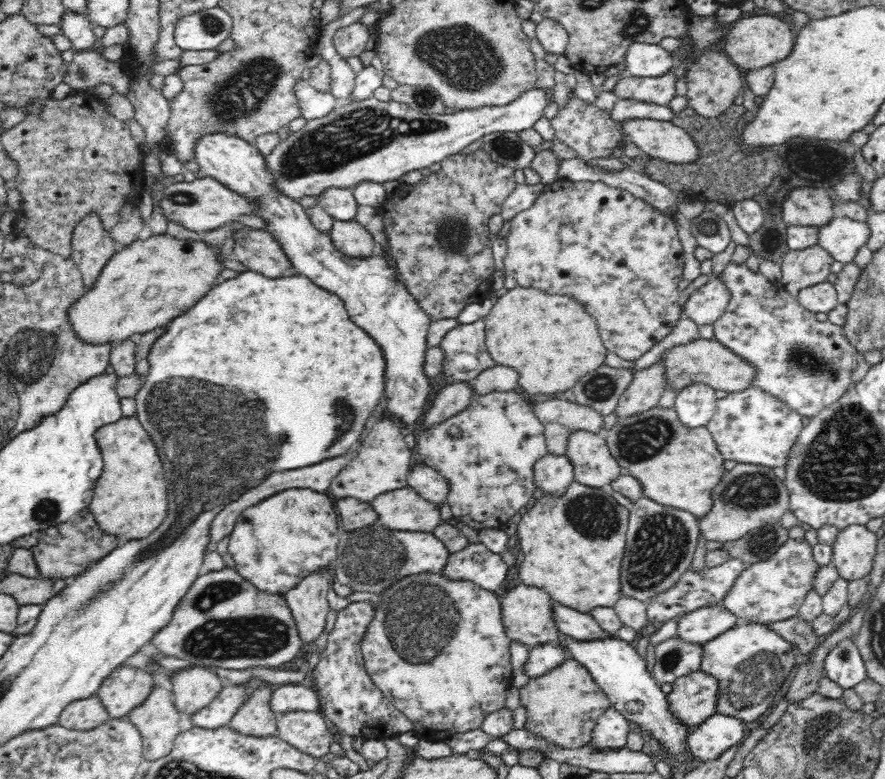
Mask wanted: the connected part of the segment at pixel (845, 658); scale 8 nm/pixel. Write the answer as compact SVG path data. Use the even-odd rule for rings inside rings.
M846 639L829 652L824 661L824 672L825 677L843 689L852 689L867 678L864 659L854 640Z

